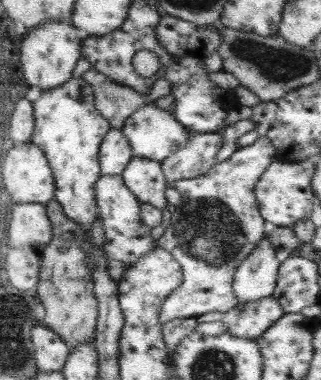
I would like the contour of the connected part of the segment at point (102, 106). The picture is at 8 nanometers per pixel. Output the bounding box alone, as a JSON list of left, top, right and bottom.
[81,68,172,130]

